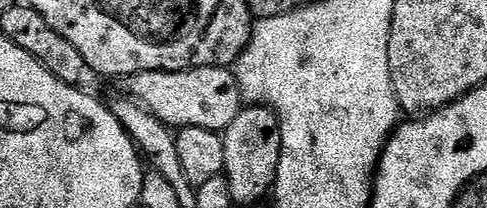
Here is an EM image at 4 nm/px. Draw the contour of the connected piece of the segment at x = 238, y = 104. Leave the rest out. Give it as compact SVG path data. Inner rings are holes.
M190 68L184 72L139 72L135 76L126 77L126 91L132 97L138 98L161 122L165 122L172 130L181 128L200 128L213 130L220 134L227 131L227 127L243 111L245 101L239 83L231 68Z

